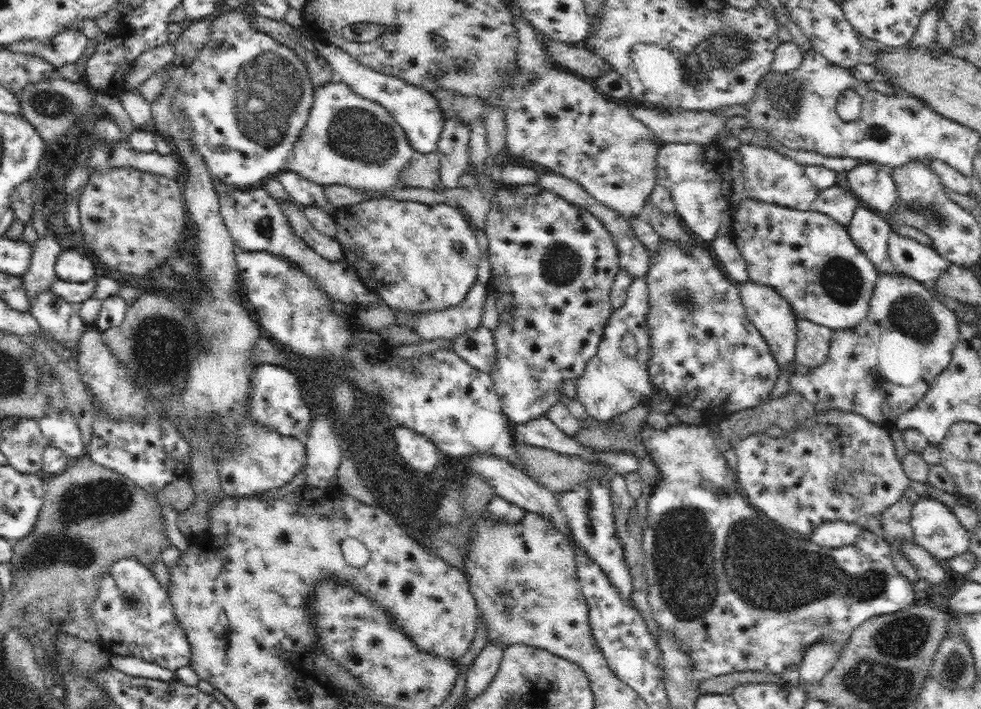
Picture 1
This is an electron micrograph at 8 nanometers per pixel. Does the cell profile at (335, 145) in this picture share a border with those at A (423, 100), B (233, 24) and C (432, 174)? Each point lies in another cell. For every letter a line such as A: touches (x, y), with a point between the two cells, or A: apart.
A: touches (382, 106)
B: touches (300, 130)
C: touches (405, 167)

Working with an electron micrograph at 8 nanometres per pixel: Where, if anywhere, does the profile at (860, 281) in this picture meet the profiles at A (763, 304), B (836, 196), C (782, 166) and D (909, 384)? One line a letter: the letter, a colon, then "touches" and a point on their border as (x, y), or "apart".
A: touches (777, 293)
B: touches (829, 217)
C: touches (777, 204)
D: touches (867, 311)

